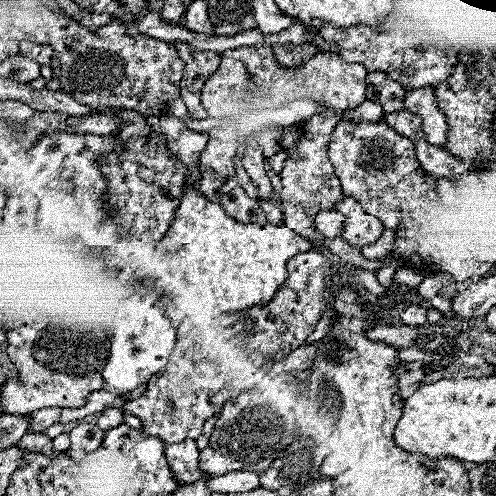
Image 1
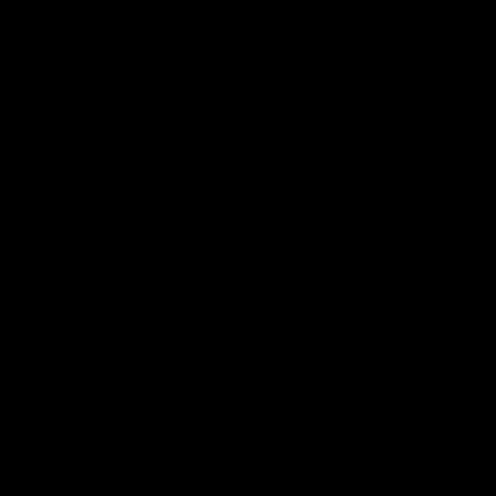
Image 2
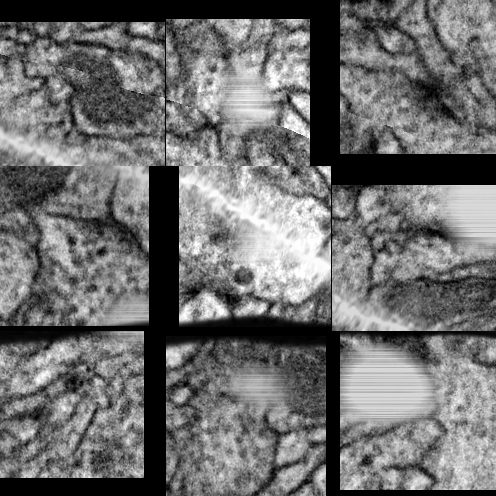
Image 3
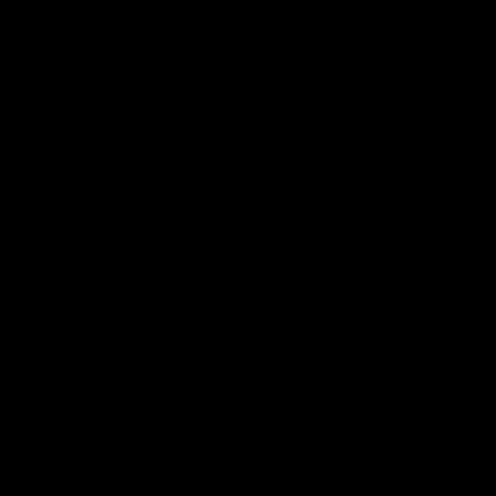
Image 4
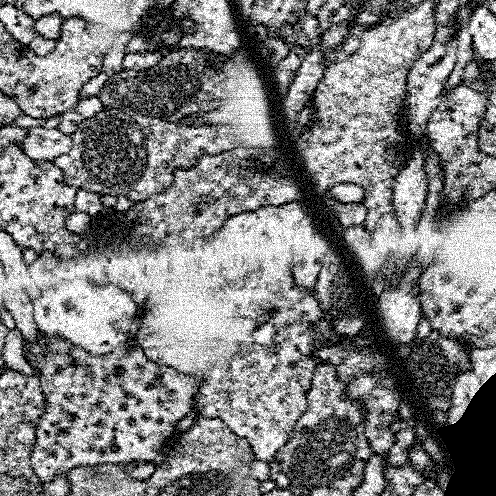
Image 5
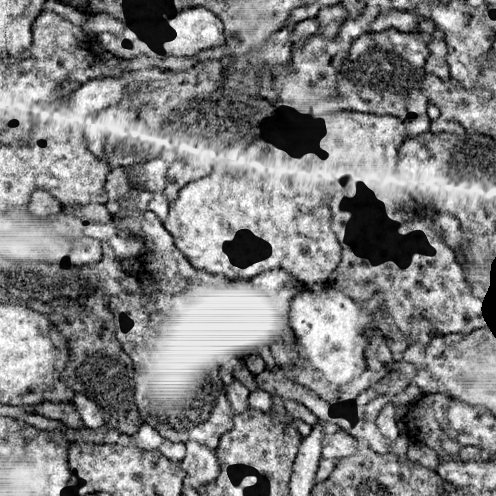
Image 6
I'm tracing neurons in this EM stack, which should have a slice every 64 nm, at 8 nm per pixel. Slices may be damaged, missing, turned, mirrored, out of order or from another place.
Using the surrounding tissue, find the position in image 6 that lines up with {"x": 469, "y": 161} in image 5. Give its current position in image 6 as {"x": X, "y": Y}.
{"x": 45, "y": 59}

